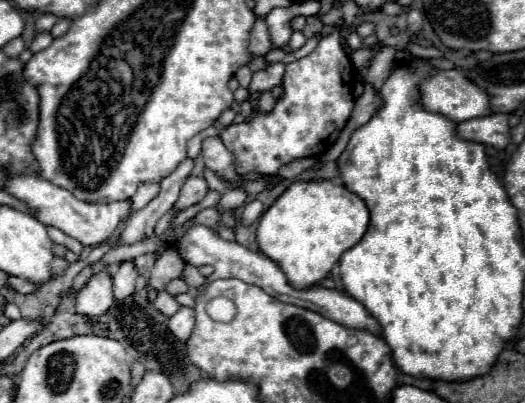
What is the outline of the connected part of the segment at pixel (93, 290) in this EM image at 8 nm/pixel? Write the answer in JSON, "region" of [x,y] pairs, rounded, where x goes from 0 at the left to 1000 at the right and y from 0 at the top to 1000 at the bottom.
{"region":[[[202,677],[175,682],[171,697],[149,722],[145,777],[149,782],[198,782],[217,757],[213,737],[213,692]]]}

